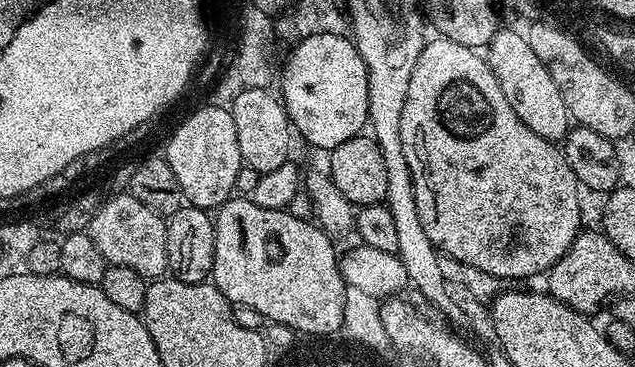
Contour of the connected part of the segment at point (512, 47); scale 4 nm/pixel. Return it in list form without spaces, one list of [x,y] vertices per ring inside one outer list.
[[[498,27],[487,45],[487,59],[499,86],[503,86],[503,94],[507,94],[507,102],[511,102],[515,114],[519,114],[523,126],[535,130],[535,134],[548,140],[564,141],[565,133],[571,127],[571,117],[563,102],[563,94],[559,94],[559,86],[555,86],[547,66],[543,66],[543,62],[531,50],[527,38],[507,27]]]

